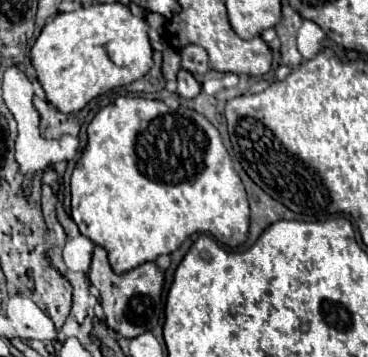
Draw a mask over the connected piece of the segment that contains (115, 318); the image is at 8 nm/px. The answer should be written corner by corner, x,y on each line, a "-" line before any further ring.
95,247
93,263
87,273
89,283
99,289
99,301
105,315
105,325
119,333
125,339
133,339
149,329
153,329
159,321
163,311
161,303
161,289
163,289
163,273
157,269
155,263
143,263
123,275
111,271
107,263
107,251
103,247

